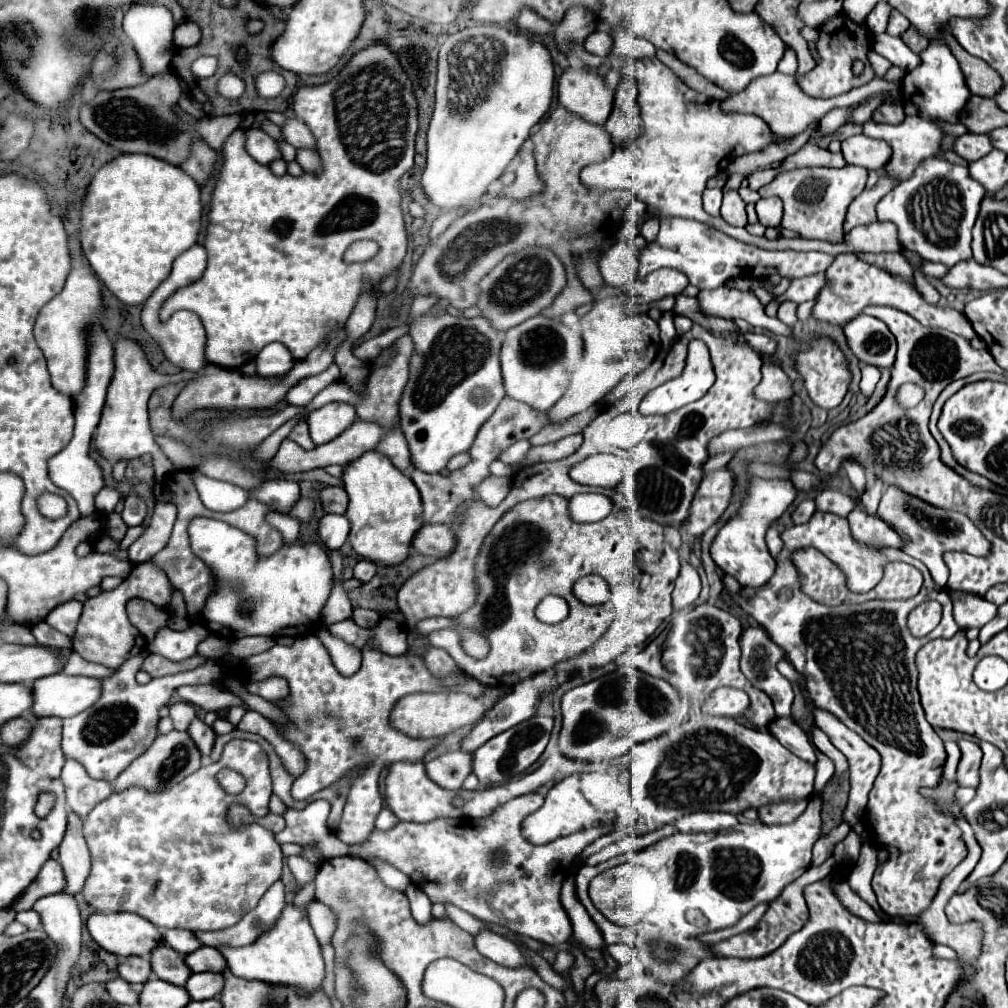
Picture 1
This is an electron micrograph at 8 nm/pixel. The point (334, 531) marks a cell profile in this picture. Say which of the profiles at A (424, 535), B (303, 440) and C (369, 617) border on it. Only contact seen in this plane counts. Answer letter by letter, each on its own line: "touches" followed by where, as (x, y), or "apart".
A: apart
B: apart
C: apart

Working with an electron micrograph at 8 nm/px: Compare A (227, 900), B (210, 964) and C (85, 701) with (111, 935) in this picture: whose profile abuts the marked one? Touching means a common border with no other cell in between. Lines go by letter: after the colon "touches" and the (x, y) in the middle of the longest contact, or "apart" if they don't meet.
A: touches (135, 914)
B: apart
C: apart

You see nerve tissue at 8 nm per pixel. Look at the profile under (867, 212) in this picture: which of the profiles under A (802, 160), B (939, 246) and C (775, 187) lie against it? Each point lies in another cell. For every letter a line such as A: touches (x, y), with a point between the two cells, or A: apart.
A: apart
B: touches (881, 198)
C: touches (847, 209)

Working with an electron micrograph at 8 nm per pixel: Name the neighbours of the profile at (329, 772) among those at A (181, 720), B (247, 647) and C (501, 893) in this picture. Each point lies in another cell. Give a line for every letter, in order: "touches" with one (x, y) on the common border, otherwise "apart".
A: apart
B: touches (260, 652)
C: touches (364, 839)

